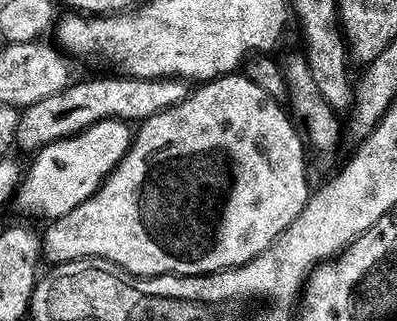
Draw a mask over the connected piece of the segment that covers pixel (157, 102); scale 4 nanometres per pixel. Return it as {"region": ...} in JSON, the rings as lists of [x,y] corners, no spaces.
{"region":[[[95,79],[91,83],[70,85],[61,93],[39,101],[20,112],[21,120],[17,126],[16,146],[36,153],[55,141],[70,139],[81,135],[93,125],[117,119],[120,123],[140,125],[175,105],[183,105],[191,94],[191,87],[184,79]]]}

